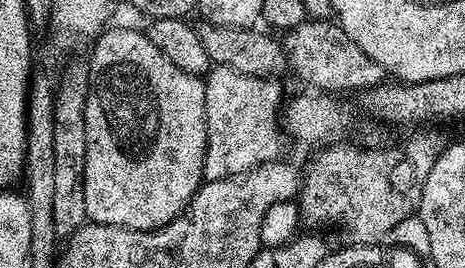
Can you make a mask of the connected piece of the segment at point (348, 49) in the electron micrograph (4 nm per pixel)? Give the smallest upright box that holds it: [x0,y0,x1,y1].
[283,19,387,95]

